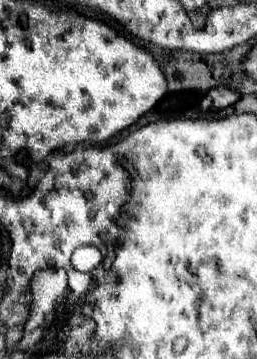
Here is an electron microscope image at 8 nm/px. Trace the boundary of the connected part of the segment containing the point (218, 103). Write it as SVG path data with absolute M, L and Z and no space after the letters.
M213 88L207 92L207 96L211 100L211 110L227 108L227 106L235 104L239 98L239 94L235 90L229 90L229 88Z

